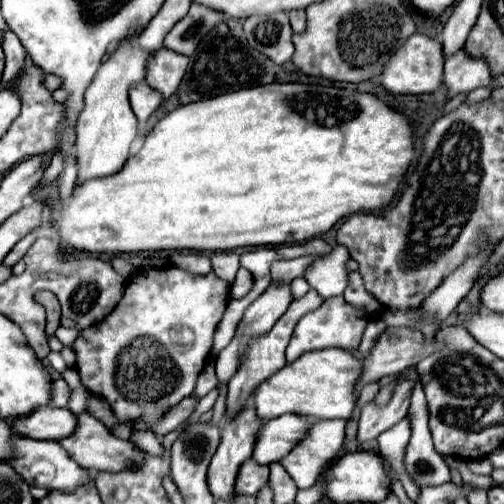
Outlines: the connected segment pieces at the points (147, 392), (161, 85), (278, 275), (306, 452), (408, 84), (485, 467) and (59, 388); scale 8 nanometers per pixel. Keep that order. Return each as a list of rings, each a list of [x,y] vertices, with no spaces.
[[[169,266],[169,268],[163,268],[163,270],[143,270],[137,278],[137,282],[129,284],[121,302],[117,304],[117,308],[99,324],[95,326],[89,326],[83,330],[83,334],[75,340],[73,344],[73,350],[77,354],[77,370],[81,374],[81,382],[89,388],[89,392],[105,398],[111,406],[111,410],[115,412],[115,416],[121,420],[121,422],[145,422],[145,424],[153,424],[157,422],[169,408],[173,408],[177,402],[181,402],[185,396],[191,396],[193,390],[195,390],[195,382],[197,382],[197,376],[199,372],[203,370],[207,358],[209,358],[209,352],[211,352],[211,344],[213,344],[213,332],[227,308],[227,292],[229,292],[229,286],[223,282],[223,280],[217,280],[217,276],[211,272],[207,276],[195,276],[195,274],[189,274],[185,270],[179,270],[177,266]]]
[[[161,48],[149,60],[149,72],[147,72],[145,82],[151,88],[157,88],[165,98],[169,98],[179,88],[185,72],[187,72],[187,66],[189,66],[187,56],[177,54],[169,48]]]
[[[303,256],[303,258],[295,258],[295,260],[281,260],[277,264],[273,264],[273,280],[279,282],[291,282],[297,276],[303,276],[305,270],[321,256]]]
[[[319,420],[297,448],[293,448],[281,464],[295,480],[297,488],[311,488],[321,472],[337,458],[345,440],[345,420]]]
[[[413,34],[403,46],[399,46],[393,52],[389,62],[385,64],[381,72],[381,84],[391,94],[427,94],[441,86],[441,76],[443,76],[441,44],[429,36]]]
[[[481,458],[481,460],[469,460],[467,466],[469,466],[469,470],[475,472],[475,474],[485,474],[485,476],[489,476],[489,474],[493,472],[493,464],[491,464],[487,458]]]
[[[61,378],[53,384],[53,406],[57,408],[65,408],[67,402],[69,402],[69,396],[71,396],[71,390],[67,386],[67,382]]]

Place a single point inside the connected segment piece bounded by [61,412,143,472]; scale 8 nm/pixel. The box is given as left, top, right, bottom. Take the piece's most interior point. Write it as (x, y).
(93, 445)

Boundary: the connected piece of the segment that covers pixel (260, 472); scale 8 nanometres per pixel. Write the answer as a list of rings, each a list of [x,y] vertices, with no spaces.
[[[249,458],[239,466],[235,494],[257,494],[267,480],[269,480],[269,466],[261,466],[253,458]]]

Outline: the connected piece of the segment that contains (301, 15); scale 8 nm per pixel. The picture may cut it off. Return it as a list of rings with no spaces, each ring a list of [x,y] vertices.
[[[305,10],[291,12],[289,18],[291,18],[291,28],[293,28],[293,32],[297,32],[297,34],[305,32],[305,24],[307,24],[307,20],[305,20]]]

